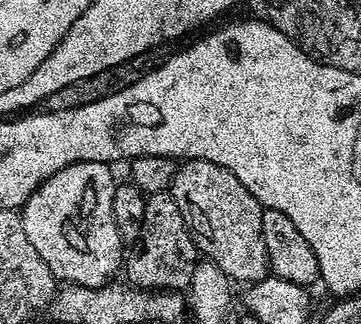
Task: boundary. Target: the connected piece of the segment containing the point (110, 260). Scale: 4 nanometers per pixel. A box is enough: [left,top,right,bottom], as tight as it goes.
[20,162,126,288]

